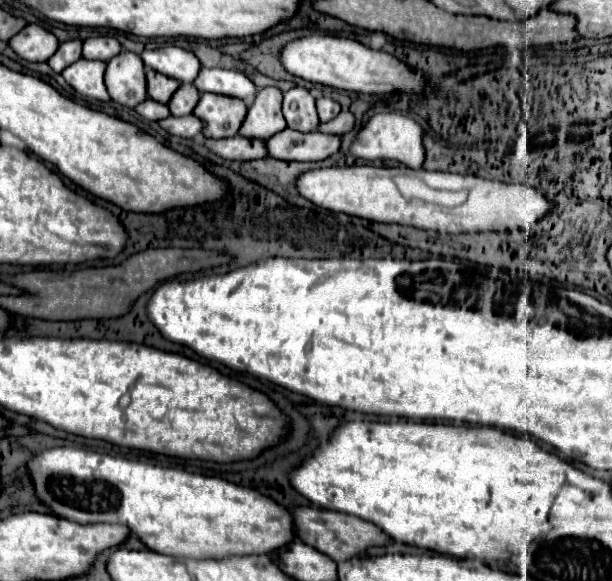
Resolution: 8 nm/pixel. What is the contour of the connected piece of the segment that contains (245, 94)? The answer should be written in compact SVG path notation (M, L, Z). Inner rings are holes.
M202 68L192 84L198 92L214 92L240 98L246 102L246 106L254 102L258 92L250 78L246 78L242 72L226 68Z

